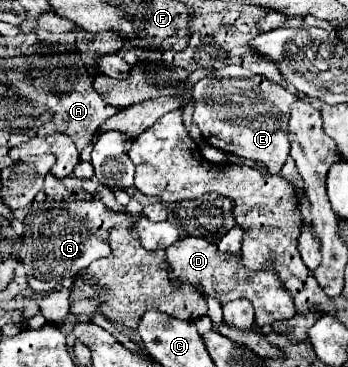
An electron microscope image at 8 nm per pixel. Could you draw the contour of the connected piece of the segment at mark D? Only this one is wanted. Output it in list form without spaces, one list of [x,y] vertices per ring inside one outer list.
[[[187,236],[175,242],[175,246],[169,246],[165,250],[165,264],[169,268],[169,278],[173,284],[191,284],[197,292],[217,298],[221,304],[247,298],[255,308],[257,326],[273,324],[277,320],[289,320],[295,316],[293,298],[283,290],[283,284],[275,278],[275,270],[267,268],[261,272],[251,272],[241,264],[239,256],[221,254],[217,250],[217,244],[211,244],[209,240]]]

